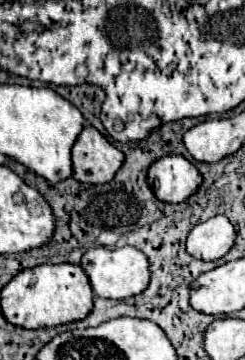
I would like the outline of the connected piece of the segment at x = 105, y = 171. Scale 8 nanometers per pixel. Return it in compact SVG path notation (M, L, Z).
M86 126L74 144L74 178L88 184L106 184L124 164L124 154L94 126Z

